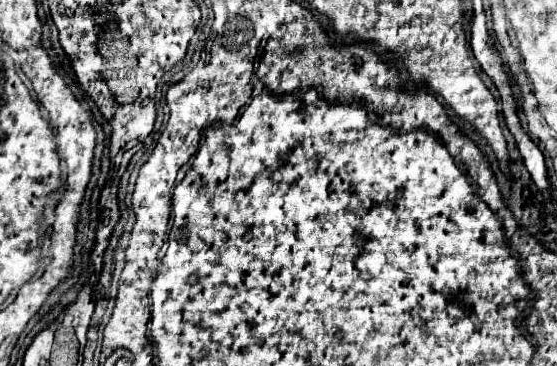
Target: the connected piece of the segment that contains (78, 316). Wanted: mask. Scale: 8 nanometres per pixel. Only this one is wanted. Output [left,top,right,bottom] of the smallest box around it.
[62,284,94,346]

